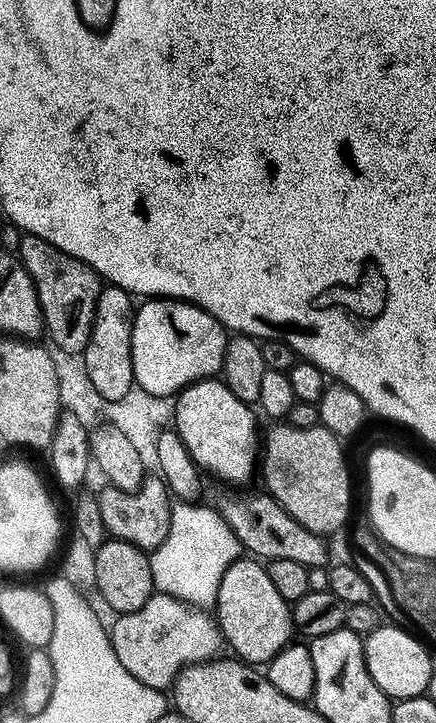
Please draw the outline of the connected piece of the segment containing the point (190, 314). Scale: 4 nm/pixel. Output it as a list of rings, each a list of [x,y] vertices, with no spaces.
[[[148,298],[132,318],[132,365],[135,385],[146,393],[175,397],[194,382],[215,377],[223,369],[230,339],[223,324],[196,304],[184,300]]]

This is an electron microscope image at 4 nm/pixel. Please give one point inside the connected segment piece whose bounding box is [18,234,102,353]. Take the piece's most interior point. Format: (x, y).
(68, 289)

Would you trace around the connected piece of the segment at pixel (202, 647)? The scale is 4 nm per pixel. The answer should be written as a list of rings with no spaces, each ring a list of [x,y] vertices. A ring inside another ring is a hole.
[[[153,594],[145,604],[138,606],[138,610],[119,613],[115,617],[116,621],[110,624],[114,654],[118,654],[118,662],[122,662],[122,666],[126,666],[126,670],[130,670],[130,674],[134,674],[138,682],[151,688],[171,689],[175,685],[176,676],[183,668],[213,659],[219,653],[216,651],[219,650],[220,644],[222,646],[221,631],[217,621],[208,615],[207,611],[193,608],[191,604],[183,604],[172,596]]]

